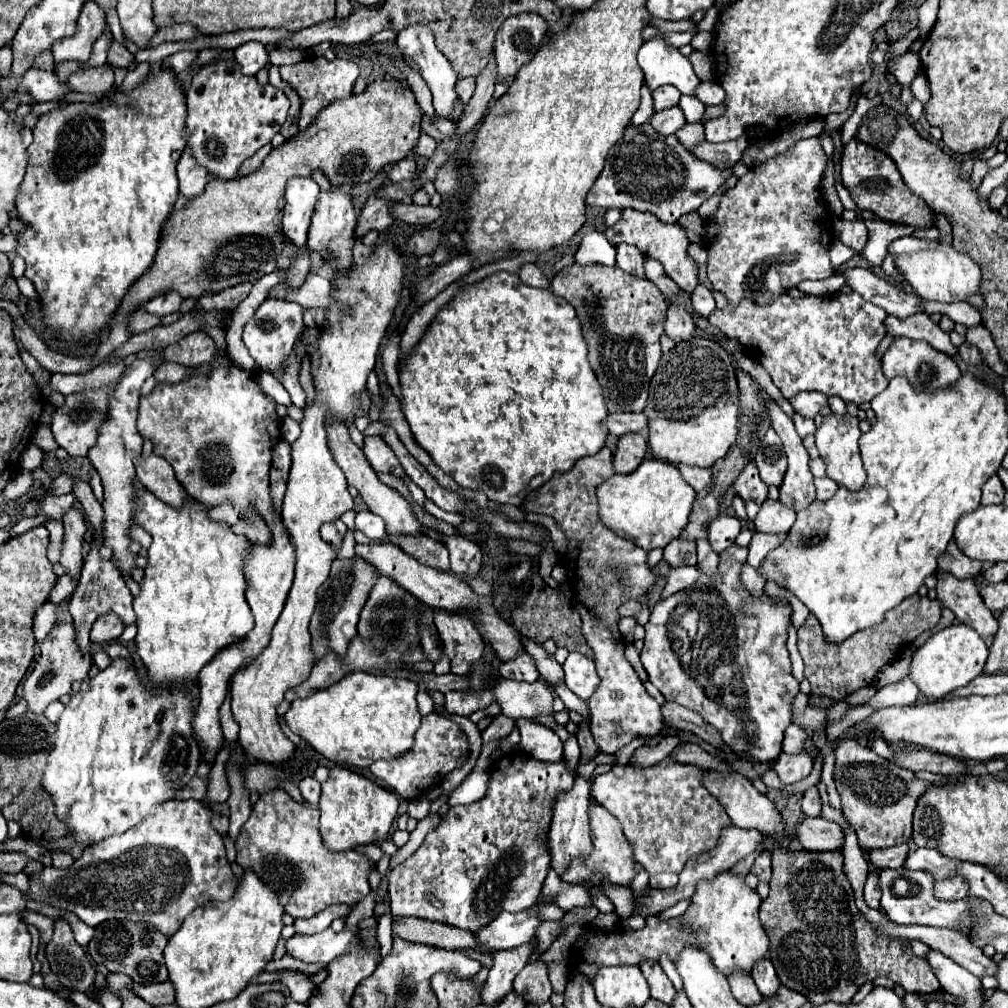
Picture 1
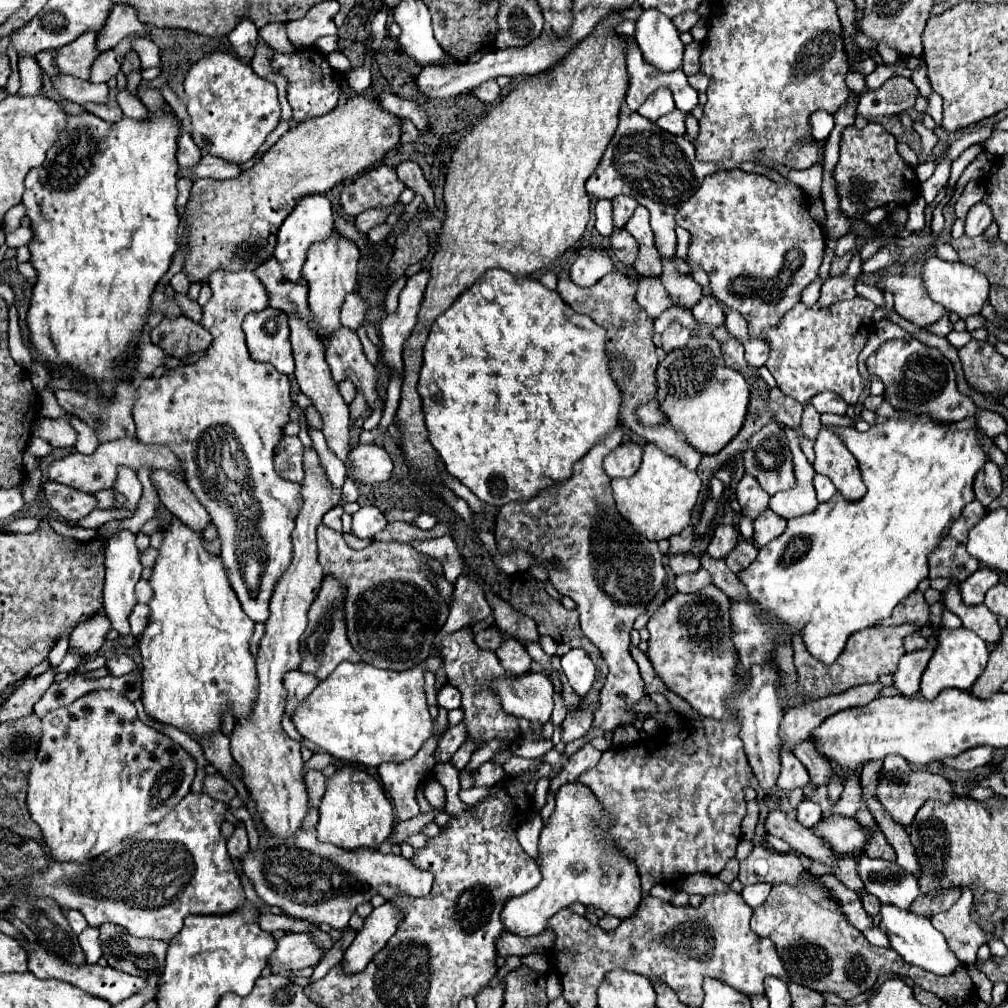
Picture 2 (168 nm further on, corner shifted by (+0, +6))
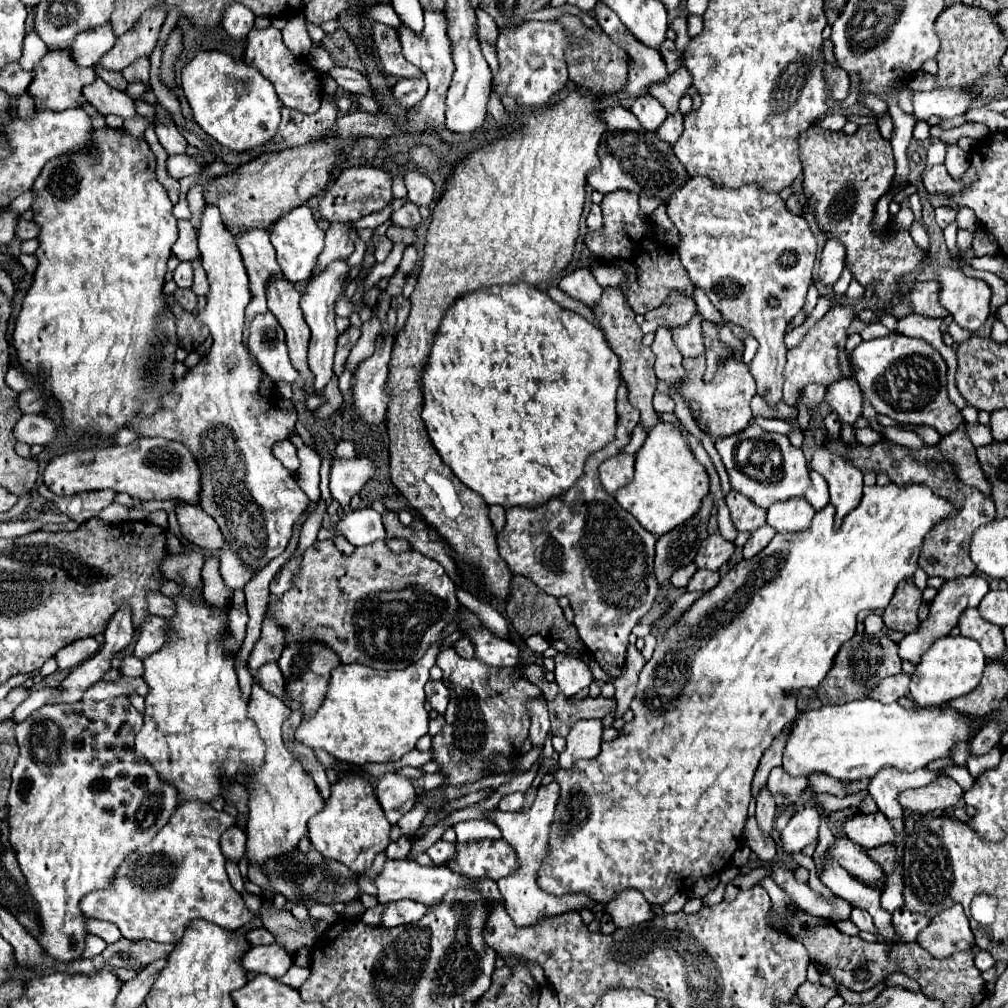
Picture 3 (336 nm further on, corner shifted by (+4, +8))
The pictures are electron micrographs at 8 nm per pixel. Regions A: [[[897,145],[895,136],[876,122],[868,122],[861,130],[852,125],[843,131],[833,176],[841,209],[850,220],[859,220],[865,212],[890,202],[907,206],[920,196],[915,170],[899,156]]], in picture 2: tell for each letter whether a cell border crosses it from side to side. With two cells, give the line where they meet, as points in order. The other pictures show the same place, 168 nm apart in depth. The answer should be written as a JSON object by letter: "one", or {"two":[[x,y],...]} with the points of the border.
{"A":"one"}

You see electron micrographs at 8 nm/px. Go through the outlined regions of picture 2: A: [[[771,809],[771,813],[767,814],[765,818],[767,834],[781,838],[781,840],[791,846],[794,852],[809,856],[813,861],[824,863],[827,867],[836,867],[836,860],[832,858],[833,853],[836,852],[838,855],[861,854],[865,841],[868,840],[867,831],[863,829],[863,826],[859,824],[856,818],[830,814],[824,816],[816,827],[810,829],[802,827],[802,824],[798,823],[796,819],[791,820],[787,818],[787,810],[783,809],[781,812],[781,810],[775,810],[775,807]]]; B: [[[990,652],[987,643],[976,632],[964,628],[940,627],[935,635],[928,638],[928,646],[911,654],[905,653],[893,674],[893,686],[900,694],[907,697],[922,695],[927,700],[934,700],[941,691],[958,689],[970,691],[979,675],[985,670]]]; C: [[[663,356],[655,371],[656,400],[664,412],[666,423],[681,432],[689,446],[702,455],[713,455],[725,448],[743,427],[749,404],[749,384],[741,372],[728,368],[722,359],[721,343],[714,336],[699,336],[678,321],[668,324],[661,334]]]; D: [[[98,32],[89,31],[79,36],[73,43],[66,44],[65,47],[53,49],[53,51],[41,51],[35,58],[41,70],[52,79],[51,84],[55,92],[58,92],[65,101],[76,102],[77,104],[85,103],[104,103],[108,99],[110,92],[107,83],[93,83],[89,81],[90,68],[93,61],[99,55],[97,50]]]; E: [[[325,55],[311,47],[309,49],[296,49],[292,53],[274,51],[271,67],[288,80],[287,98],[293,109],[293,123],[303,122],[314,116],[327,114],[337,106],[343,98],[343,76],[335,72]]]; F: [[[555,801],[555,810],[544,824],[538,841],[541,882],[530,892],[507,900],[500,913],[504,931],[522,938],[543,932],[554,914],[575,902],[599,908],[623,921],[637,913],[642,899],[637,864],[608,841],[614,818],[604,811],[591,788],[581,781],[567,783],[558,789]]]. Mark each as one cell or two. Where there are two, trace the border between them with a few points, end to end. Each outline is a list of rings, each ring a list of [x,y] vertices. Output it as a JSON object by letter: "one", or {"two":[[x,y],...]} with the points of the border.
{"A":{"two":[[812,829],[825,842],[832,853]]},"B":{"two":[[936,634],[935,646],[920,677],[919,693]]},"C":{"two":[[693,334],[683,347],[678,347],[663,354]]},"D":{"two":[[52,79],[58,74],[70,74],[88,81]]},"E":"one","F":"one"}

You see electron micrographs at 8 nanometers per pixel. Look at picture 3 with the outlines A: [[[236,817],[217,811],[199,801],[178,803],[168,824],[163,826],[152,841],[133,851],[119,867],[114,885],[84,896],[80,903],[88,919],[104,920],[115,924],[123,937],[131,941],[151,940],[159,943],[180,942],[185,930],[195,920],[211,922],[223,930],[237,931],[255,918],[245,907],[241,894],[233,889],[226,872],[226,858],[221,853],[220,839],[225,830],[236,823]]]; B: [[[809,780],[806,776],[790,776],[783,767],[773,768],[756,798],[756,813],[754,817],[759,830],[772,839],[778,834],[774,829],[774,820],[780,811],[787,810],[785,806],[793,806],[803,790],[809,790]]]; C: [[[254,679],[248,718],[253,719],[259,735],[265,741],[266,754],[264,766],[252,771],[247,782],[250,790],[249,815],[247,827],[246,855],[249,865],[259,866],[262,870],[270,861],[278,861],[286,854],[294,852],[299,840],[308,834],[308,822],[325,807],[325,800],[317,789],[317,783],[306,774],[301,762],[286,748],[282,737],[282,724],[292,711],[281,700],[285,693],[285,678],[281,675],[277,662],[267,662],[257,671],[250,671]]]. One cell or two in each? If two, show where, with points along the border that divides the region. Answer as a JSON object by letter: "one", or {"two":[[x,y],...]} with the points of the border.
{"A":"one","B":{"two":[[766,786],[772,799],[779,811]]},"C":{"two":[[254,682],[256,681],[280,699]]}}

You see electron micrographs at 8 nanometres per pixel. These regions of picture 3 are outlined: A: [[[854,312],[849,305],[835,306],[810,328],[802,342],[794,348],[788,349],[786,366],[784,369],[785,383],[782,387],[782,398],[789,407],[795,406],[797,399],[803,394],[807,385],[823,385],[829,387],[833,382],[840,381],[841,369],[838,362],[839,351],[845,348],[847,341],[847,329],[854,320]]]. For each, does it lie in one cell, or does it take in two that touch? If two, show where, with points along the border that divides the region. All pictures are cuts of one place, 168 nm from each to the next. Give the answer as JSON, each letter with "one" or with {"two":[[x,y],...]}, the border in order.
{"A":"one"}

